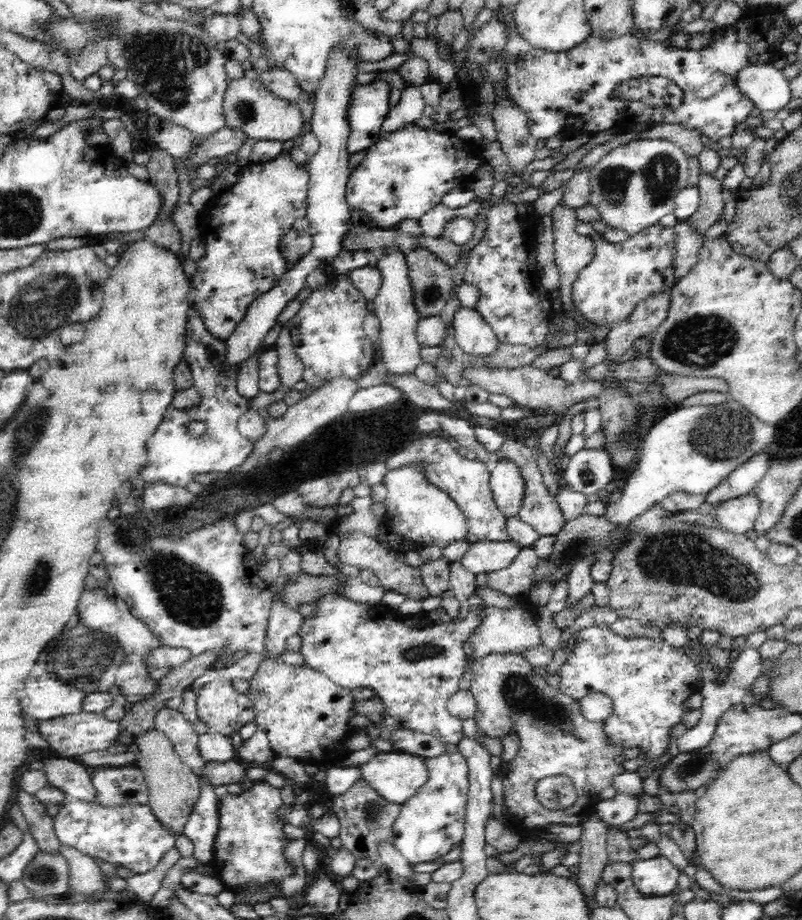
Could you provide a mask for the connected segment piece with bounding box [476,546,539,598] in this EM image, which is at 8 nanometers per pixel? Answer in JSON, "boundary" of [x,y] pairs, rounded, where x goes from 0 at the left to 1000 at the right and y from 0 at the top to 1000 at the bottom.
{"boundary":[[[665,593],[652,595],[636,615],[618,622],[594,624],[594,636],[623,641],[642,650],[656,648],[663,640],[663,626],[671,607]]]}

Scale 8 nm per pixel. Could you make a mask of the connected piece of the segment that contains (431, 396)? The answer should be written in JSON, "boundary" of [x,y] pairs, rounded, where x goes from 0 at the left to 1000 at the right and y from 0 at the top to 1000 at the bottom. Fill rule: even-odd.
{"boundary":[[[479,401],[476,408],[484,410],[484,418],[506,426],[515,439],[544,448],[560,447],[565,442],[566,436],[554,433],[541,418],[521,413],[516,405],[496,410],[488,409],[486,404]]]}

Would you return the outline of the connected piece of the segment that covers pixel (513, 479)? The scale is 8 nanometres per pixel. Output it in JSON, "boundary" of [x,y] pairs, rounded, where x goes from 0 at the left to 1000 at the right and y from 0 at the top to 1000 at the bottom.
{"boundary":[[[628,496],[611,509],[610,525],[621,554],[631,563],[647,558],[655,540],[655,518],[640,500]]]}

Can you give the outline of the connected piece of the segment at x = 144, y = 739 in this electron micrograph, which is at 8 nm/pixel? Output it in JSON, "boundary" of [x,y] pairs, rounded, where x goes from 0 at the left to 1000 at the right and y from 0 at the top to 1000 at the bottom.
{"boundary":[[[185,793],[172,800],[168,808],[173,813],[168,832],[177,836],[181,843],[186,858],[185,876],[202,898],[221,903],[221,907],[228,907],[228,900],[249,867],[252,859],[249,846],[227,828],[227,825],[217,817],[217,810],[202,796]]]}

